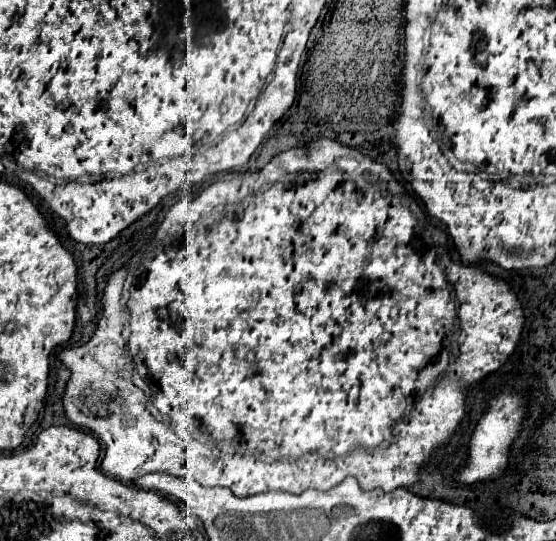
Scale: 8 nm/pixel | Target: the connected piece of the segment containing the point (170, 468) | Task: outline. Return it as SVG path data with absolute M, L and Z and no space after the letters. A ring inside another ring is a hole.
M323 137L311 143L309 149L290 149L276 155L259 171L234 174L230 179L212 183L190 204L188 204L188 197L177 201L168 210L164 221L158 228L159 233L155 235L153 245L145 247L143 255L137 255L137 259L133 259L133 265L131 265L131 289L129 289L129 299L127 299L131 337L129 337L127 353L131 355L139 377L149 385L151 396L148 396L148 401L147 397L143 397L143 389L133 385L133 363L123 349L123 327L125 327L127 313L121 303L121 291L123 291L123 281L127 277L125 269L119 269L117 273L109 277L109 283L103 295L103 313L97 319L97 329L93 337L89 339L89 343L83 347L65 349L59 355L61 361L71 371L71 379L67 381L67 391L63 395L65 413L77 427L85 427L93 431L105 443L105 457L103 457L101 469L109 475L115 475L115 479L125 481L125 483L139 479L143 473L169 473L175 477L193 479L203 487L227 487L239 497L265 493L271 489L301 493L301 491L311 489L313 485L315 485L313 489L317 491L327 491L333 487L331 483L339 485L345 477L355 477L363 491L383 489L389 493L397 487L407 487L415 483L419 477L419 465L431 455L435 447L439 447L441 443L447 443L449 437L455 433L457 425L461 423L465 415L465 397L463 397L465 387L497 371L515 351L515 345L521 337L523 309L521 309L521 303L517 301L517 295L505 281L489 277L487 273L479 271L475 265L467 265L467 273L463 273L463 283L459 285L457 281L457 291L451 291L449 285L452 287L451 284L456 283L455 280L462 278L462 268L465 264L456 262L452 258L442 257L444 270L448 267L447 283L443 267L439 265L435 257L435 251L423 245L423 237L421 237L421 245L413 245L417 243L417 237L419 237L419 219L411 213L409 207L403 207L399 195L404 191L403 184L396 181L385 165L375 163L369 157L361 155L359 151L351 151ZM364 172L376 175L383 183L377 181L377 185L369 185L369 181L357 181L357 177L353 177L353 173ZM457 317L461 333L464 334L460 335L458 340L461 352L457 353L456 360L449 365L449 370L441 378L441 384L435 388L433 381L441 377L441 373L445 371L449 363L449 351L445 351L443 341L447 333L455 327Z

